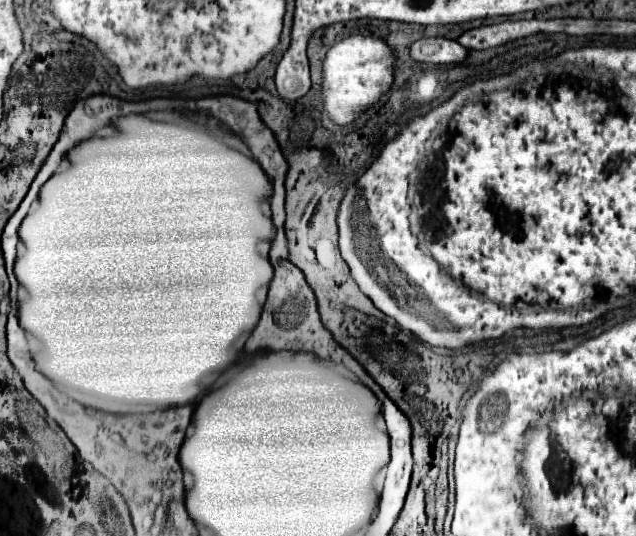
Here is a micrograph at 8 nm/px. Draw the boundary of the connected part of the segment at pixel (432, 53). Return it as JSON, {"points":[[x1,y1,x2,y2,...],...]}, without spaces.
{"points":[[425,37,411,45,411,57,421,63,435,63,435,65,457,65,467,61,469,51,463,49,461,43,441,37]]}

